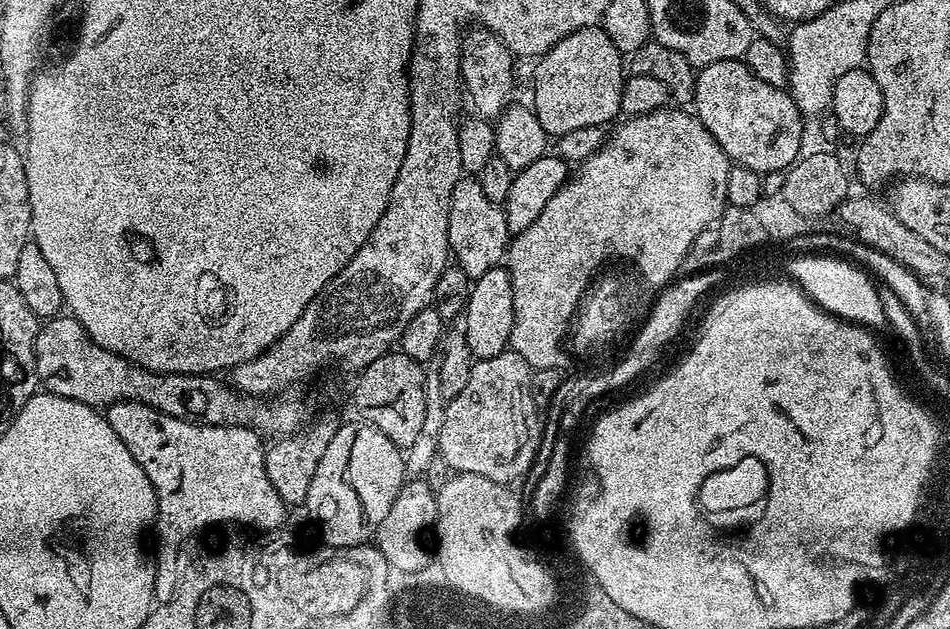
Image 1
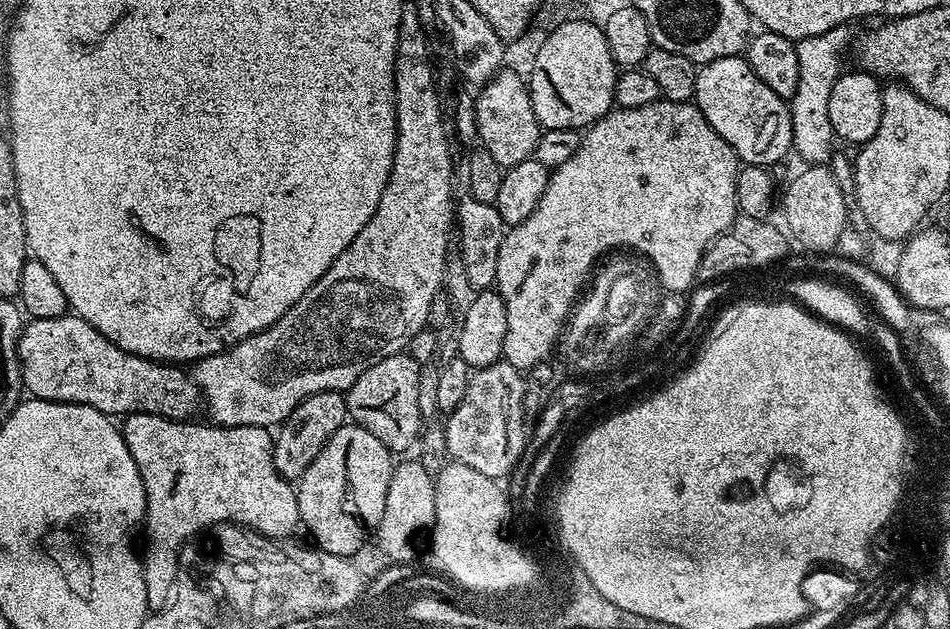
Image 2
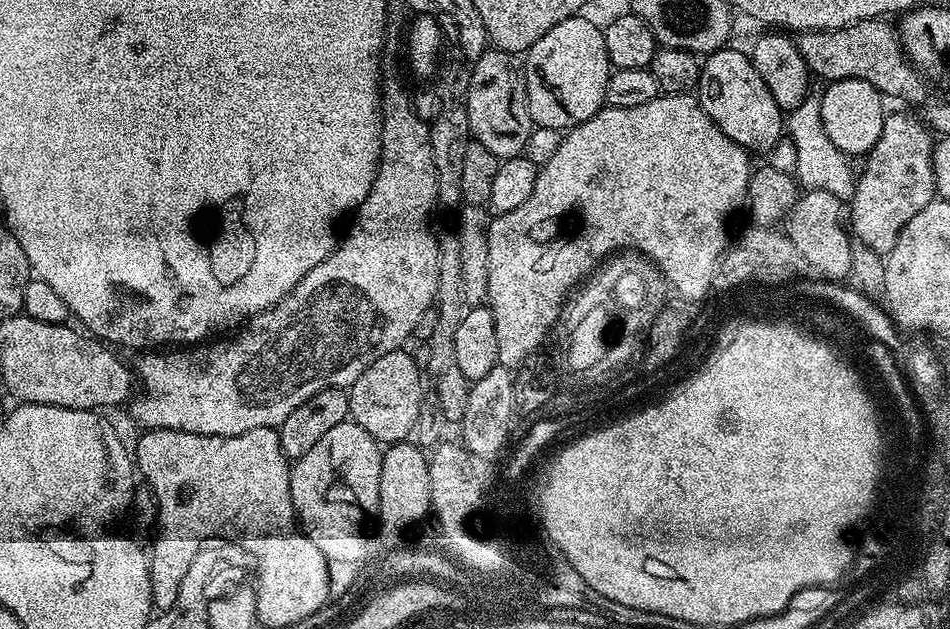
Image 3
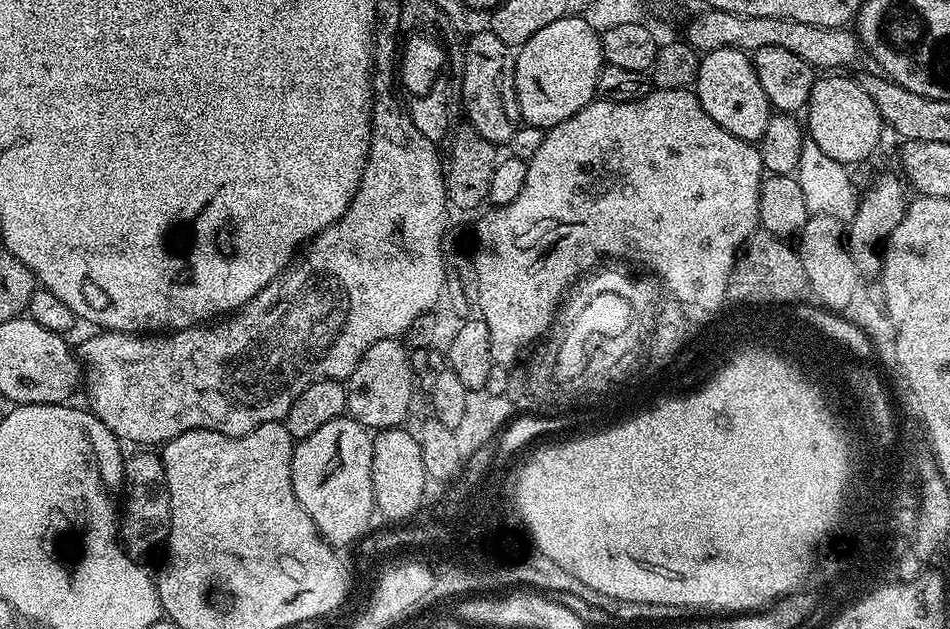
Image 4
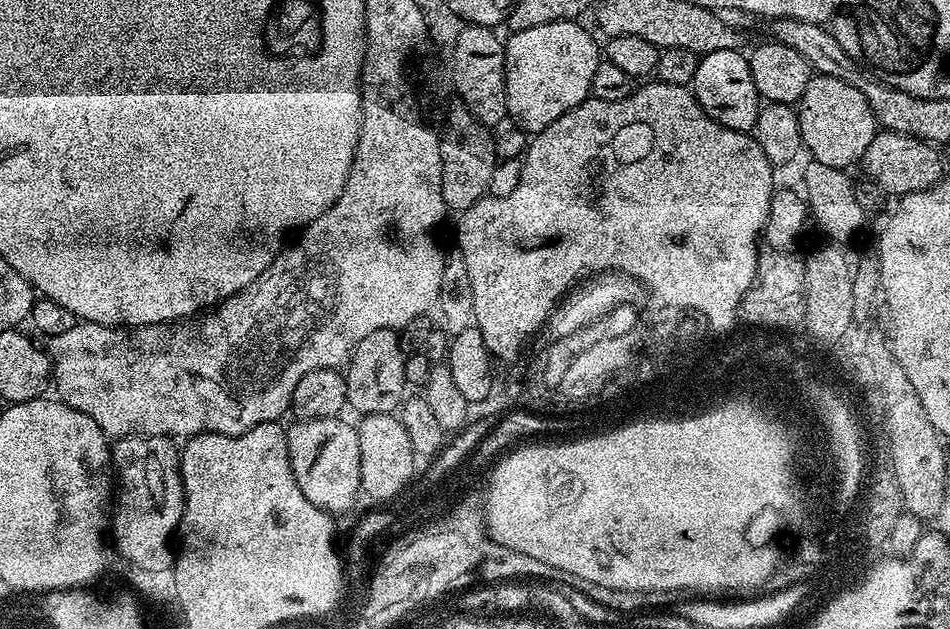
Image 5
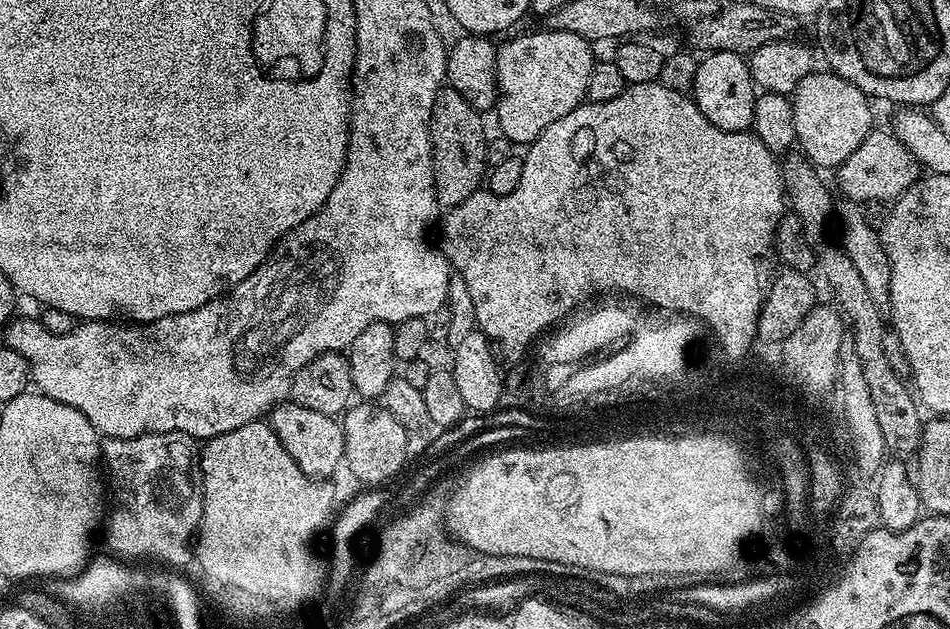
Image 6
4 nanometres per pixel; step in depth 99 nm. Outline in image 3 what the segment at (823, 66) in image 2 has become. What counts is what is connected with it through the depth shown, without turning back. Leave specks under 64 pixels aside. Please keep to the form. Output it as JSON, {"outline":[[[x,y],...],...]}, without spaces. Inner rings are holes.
{"outline":[[[810,94],[802,102],[802,106],[787,113],[786,132],[794,142],[794,150],[798,150],[798,166],[795,170],[797,181],[808,190],[826,190],[828,194],[834,194],[841,202],[851,201],[856,192],[857,177],[852,175],[850,157],[826,135],[822,126],[822,106],[819,95]]]}

